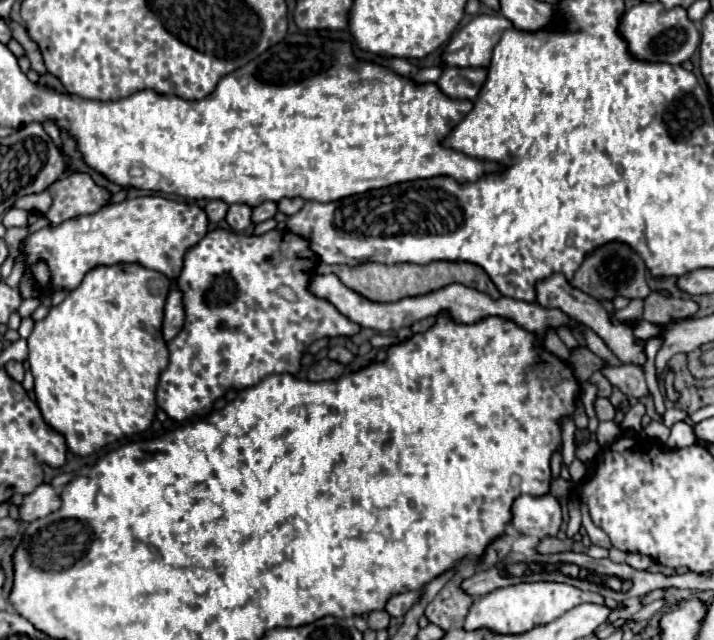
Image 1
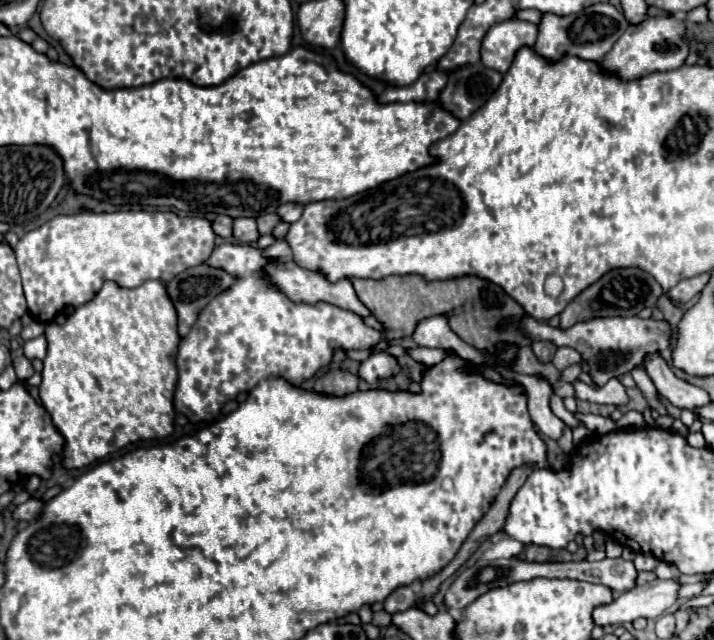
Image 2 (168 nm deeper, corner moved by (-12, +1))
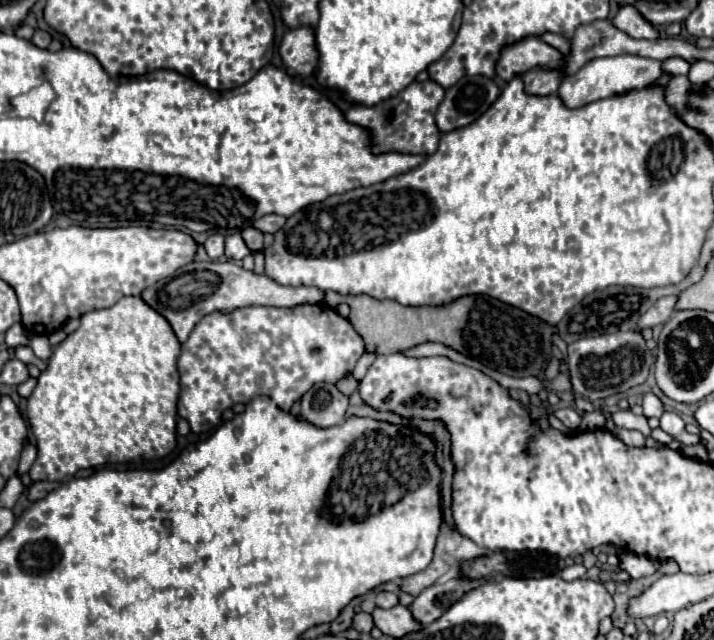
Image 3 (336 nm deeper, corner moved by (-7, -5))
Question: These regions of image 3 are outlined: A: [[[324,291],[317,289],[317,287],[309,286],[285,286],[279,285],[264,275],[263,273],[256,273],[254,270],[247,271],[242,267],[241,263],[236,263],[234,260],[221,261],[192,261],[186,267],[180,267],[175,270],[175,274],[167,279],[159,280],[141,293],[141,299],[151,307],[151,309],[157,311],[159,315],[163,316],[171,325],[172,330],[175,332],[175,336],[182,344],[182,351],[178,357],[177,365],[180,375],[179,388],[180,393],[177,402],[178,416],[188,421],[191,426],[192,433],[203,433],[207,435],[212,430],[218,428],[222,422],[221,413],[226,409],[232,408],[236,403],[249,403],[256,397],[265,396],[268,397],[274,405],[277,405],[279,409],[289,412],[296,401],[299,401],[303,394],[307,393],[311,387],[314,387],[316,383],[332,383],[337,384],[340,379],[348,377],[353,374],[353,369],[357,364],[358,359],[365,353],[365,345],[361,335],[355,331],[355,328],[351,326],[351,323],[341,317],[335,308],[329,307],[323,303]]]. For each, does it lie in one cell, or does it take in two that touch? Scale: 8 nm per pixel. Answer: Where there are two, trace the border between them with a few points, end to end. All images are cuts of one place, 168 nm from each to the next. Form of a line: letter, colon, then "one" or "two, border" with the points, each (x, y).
A: two, border (322, 302), (290, 307), (249, 305), (229, 312), (210, 312), (194, 325), (182, 344)

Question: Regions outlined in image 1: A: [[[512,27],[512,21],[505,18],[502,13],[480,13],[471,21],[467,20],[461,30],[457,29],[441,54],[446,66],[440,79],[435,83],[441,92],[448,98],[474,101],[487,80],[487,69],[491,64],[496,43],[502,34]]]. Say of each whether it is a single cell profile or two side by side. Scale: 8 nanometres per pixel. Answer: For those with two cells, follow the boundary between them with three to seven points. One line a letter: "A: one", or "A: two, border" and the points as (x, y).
A: two, border (446, 65), (460, 67), (481, 66), (486, 69)

